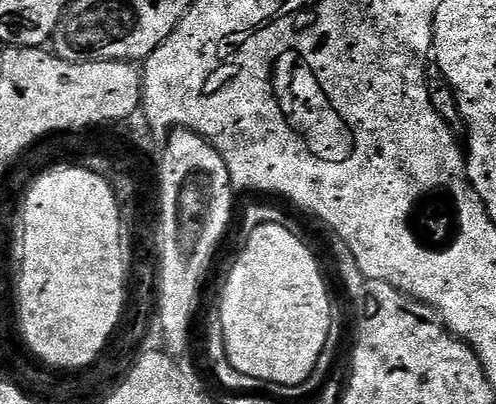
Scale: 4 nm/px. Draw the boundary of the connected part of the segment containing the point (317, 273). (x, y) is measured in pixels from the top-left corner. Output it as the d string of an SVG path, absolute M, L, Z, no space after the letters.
M264 225L252 233L247 234L244 250L236 257L236 262L232 265L232 270L228 273L228 278L224 281L224 290L220 293L220 314L218 320L222 329L228 329L228 345L232 361L239 369L244 369L244 373L253 373L255 377L272 377L272 381L286 383L287 385L297 385L300 377L310 379L310 371L320 361L322 351L326 347L326 339L333 336L332 330L332 301L328 298L328 285L324 282L324 273L320 270L320 265L316 262L314 254L308 250L308 245L300 237L295 237L285 225Z

